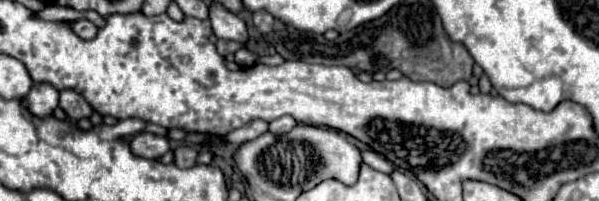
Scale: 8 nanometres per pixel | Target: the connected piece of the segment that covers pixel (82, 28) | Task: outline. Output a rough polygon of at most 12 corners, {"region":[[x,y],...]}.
{"region":[[88,20],[72,22],[72,30],[90,40],[96,36],[96,26]]}

